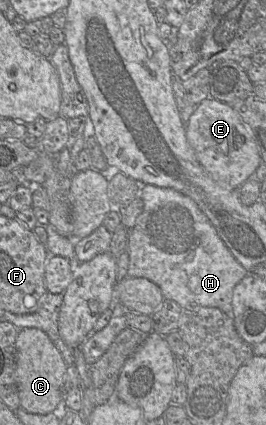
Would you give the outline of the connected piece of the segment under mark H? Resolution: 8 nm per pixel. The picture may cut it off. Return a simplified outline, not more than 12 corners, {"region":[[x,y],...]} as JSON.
{"region":[[140,186],[128,277],[234,320],[248,274],[192,198]]}

